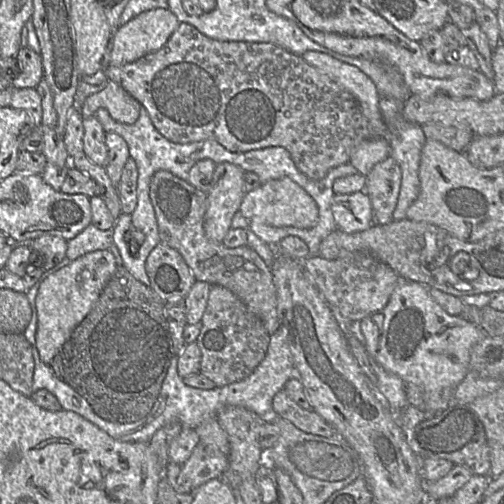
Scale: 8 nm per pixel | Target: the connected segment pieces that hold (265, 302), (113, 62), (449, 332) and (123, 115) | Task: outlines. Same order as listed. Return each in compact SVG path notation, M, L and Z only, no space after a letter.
M157 171L149 185L161 242L177 250L196 281L220 285L233 292L263 323L272 335L280 326L277 314L277 291L270 267L248 245L227 248L207 238L203 228L207 195L172 173Z
M168 8L140 13L116 30L109 66L125 65L160 49L179 24L177 17Z
M400 279L386 306L360 321L360 328L366 338L366 349L387 371L398 375L405 383L413 383L425 391L426 411L437 415L453 402L457 386L469 372L471 352L485 336L483 331L459 315L447 313L431 296L423 284Z
M107 81L103 90L88 96L80 104L83 117L96 116L99 108L105 108L113 120L123 124L133 124L140 114L140 103L119 84Z

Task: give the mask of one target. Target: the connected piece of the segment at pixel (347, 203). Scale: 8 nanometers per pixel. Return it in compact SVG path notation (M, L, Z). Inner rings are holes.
M364 191L335 194L331 210L337 229L345 233L364 231L373 225L371 200Z

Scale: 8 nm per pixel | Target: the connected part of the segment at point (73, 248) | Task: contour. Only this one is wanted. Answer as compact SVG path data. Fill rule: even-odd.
M88 225L77 236L67 241L66 257L70 261L98 250L108 250L113 242L113 230L100 230Z

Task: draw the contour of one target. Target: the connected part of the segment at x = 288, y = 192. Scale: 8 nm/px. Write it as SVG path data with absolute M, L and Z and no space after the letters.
M288 177L270 180L259 188L246 193L239 212L247 219L259 218L274 227L295 227L310 229L319 221L319 209L314 199L297 183Z

